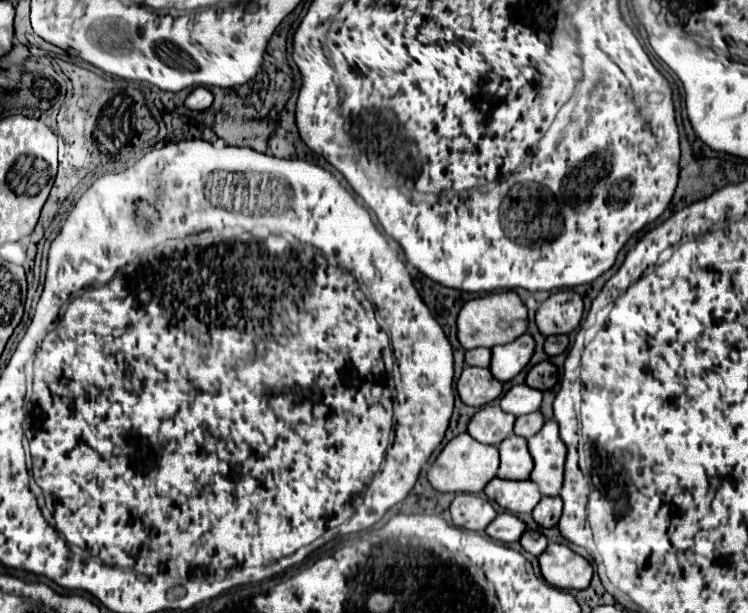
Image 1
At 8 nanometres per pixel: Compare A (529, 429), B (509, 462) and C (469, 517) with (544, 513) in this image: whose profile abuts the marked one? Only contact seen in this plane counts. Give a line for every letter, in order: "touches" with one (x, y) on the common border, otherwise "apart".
A: apart
B: apart
C: apart

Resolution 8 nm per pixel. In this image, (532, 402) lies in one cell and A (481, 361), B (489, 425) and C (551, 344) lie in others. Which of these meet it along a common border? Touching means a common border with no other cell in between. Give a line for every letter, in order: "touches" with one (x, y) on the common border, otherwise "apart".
A: apart
B: touches (506, 411)
C: apart

